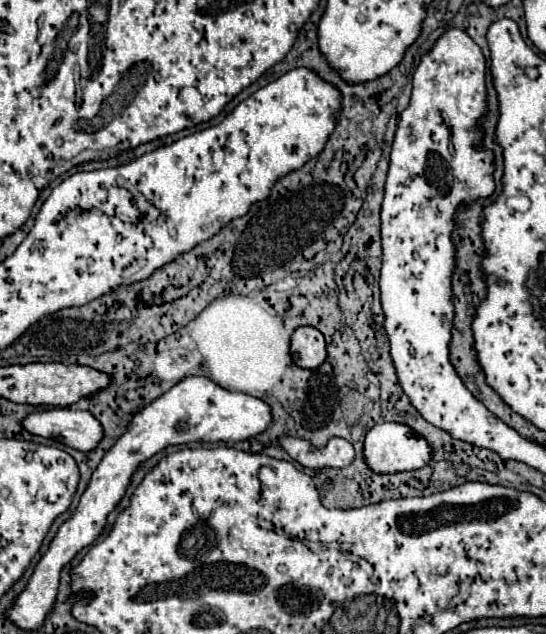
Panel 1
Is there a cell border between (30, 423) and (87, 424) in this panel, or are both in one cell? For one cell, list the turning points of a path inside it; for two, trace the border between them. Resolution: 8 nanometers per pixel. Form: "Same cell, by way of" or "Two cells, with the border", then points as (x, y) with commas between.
Same cell, by way of (43, 423), (71, 416)

